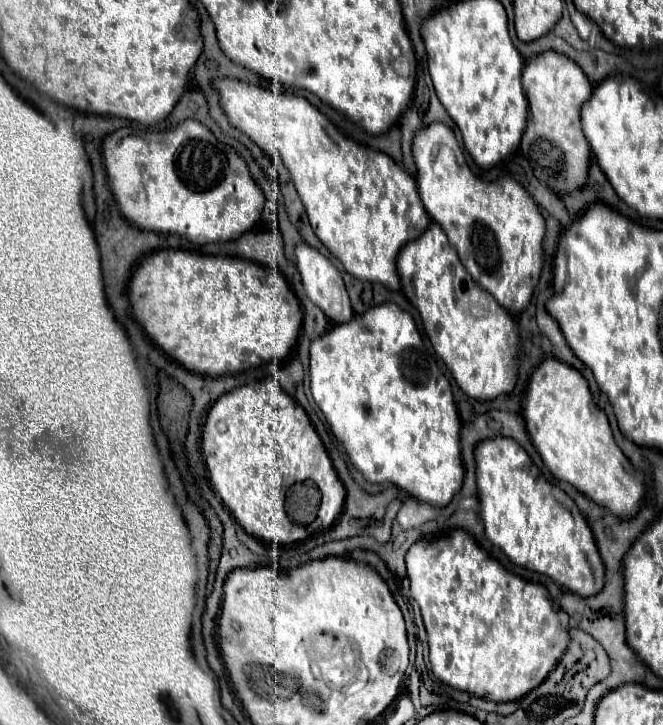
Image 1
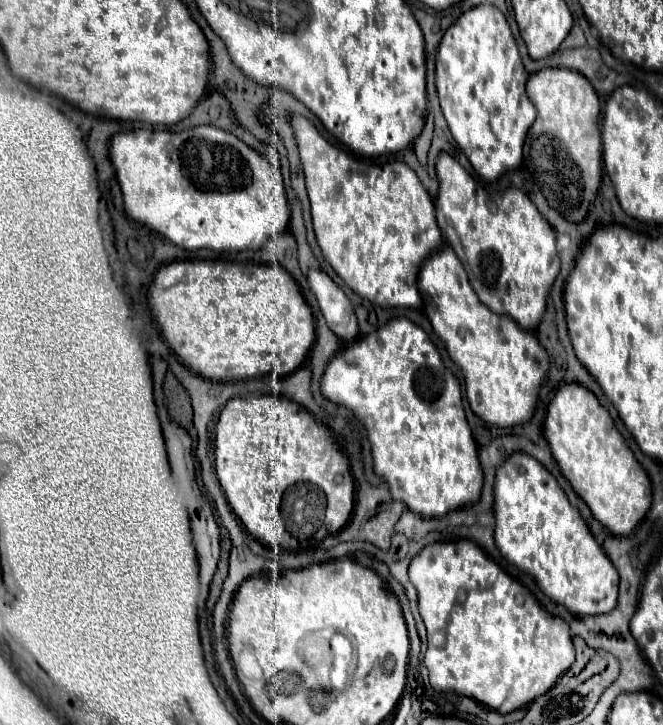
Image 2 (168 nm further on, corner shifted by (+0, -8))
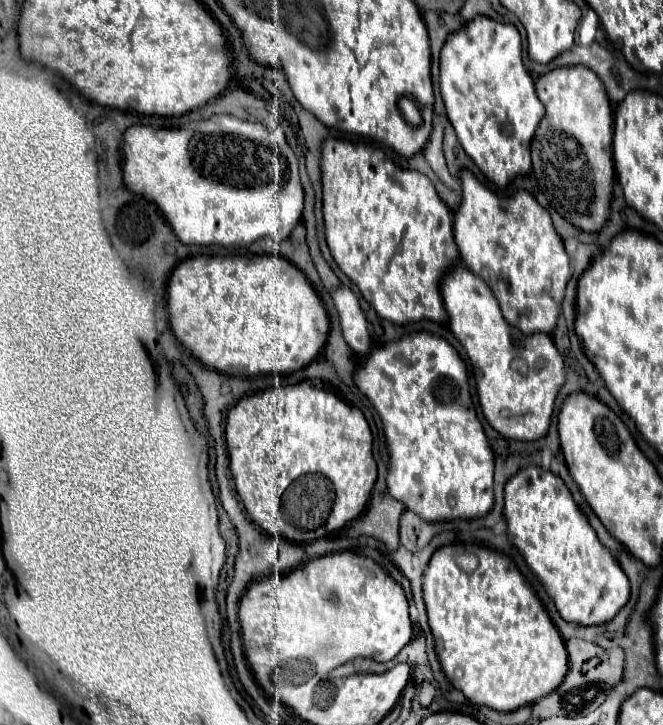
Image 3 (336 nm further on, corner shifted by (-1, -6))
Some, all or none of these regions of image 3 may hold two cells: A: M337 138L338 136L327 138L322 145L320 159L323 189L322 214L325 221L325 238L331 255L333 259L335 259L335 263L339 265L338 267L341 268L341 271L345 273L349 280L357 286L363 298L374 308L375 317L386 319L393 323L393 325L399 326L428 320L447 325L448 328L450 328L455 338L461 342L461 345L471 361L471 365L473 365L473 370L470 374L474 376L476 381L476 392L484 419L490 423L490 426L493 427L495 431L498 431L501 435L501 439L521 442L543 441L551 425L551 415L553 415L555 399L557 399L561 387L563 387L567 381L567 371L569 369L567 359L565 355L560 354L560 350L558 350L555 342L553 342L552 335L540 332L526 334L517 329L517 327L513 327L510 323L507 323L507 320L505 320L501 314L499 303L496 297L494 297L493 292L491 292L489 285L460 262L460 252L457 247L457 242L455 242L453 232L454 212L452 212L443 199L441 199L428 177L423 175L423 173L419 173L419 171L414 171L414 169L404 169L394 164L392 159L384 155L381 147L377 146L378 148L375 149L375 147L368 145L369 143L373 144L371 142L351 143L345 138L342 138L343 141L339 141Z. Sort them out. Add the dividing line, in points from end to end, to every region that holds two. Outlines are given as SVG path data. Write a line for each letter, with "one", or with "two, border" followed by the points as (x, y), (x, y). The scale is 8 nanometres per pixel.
A: two, border (460, 263), (452, 267), (444, 275), (440, 283), (440, 295), (447, 313), (447, 324)

